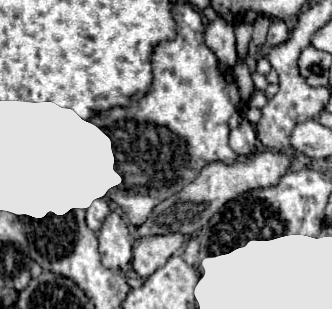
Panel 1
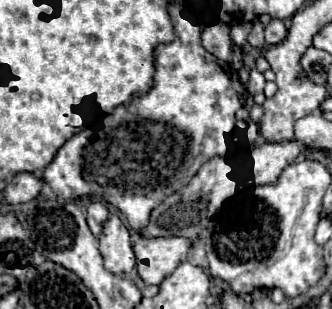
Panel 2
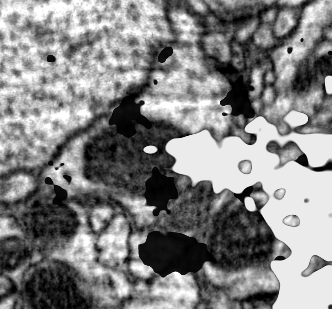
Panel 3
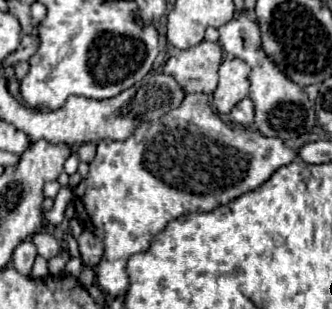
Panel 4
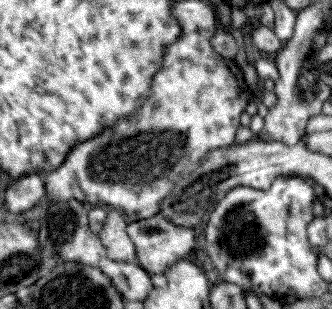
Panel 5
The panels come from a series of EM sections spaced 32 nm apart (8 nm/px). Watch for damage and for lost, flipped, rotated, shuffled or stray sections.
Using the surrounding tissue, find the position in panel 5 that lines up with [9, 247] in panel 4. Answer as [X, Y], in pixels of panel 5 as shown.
[297, 30]

